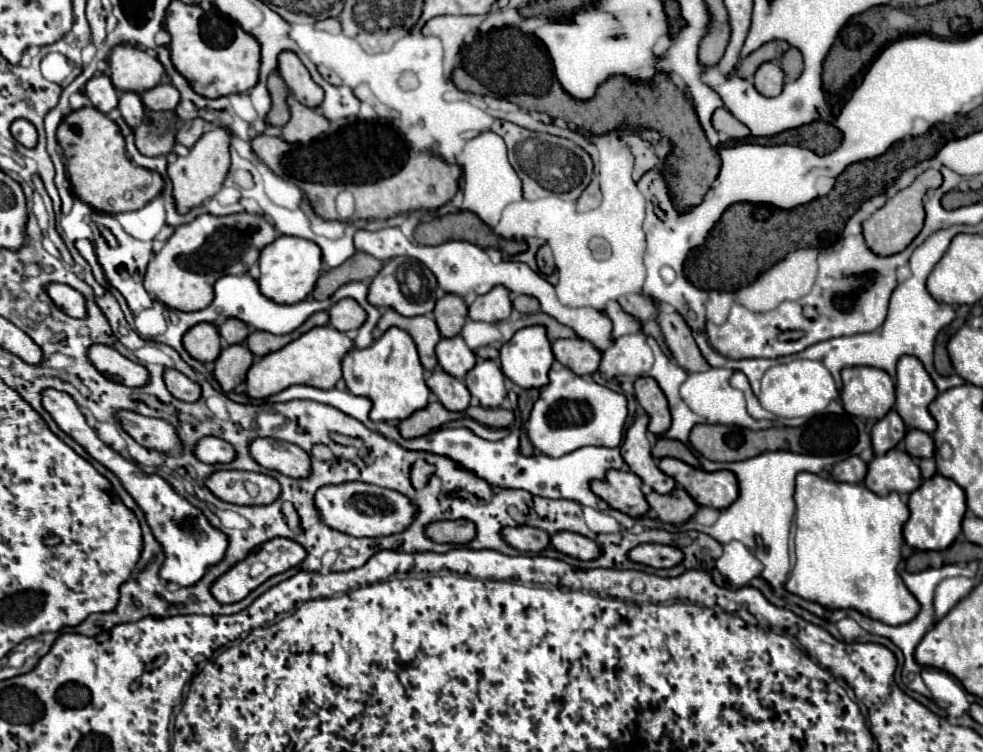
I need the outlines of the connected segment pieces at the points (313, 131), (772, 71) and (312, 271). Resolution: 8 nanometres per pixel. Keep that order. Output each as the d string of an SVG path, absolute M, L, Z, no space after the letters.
M293 95L287 97L287 103L291 107L291 119L283 127L283 139L289 143L307 143L319 135L323 135L329 129L329 119L319 111L305 107L299 103Z
M767 61L757 69L757 73L753 77L753 85L761 95L775 97L783 91L783 79L785 79L785 73L779 67L779 63Z
M279 237L261 251L261 277L257 279L261 293L277 303L299 303L315 289L321 275L321 247L301 237Z

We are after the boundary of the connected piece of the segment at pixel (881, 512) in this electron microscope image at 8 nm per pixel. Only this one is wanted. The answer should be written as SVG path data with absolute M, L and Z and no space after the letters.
M799 473L795 487L795 555L797 563L791 571L785 589L815 601L827 609L857 609L865 617L877 619L885 625L909 623L919 607L917 599L909 593L903 579L897 573L903 545L903 525L909 519L909 509L897 493L879 497L863 483L839 483L833 479L821 479L813 473Z

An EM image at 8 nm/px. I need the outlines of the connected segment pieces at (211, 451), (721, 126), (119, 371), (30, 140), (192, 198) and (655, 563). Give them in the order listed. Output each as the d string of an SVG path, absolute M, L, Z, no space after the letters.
M205 437L197 445L197 457L203 463L231 463L237 457L237 451L233 449L231 443L225 443L223 439L217 437Z
M725 107L717 109L713 113L713 127L719 131L719 133L727 133L731 139L743 139L743 137L749 137L749 129L739 121L735 119Z
M93 345L89 349L89 359L105 377L113 379L115 383L123 383L127 387L143 387L149 383L147 367L123 357L109 345Z
M17 119L11 125L11 133L23 147L33 149L37 145L37 129L27 119Z
M215 127L213 131L207 131L191 147L187 157L177 157L173 163L169 163L167 173L169 173L171 183L173 183L173 197L177 199L177 211L179 213L201 205L205 199L213 197L221 189L221 185L229 173L229 165L231 165L229 145L231 145L229 129L227 127Z
M645 543L645 545L637 545L629 557L637 563L655 567L655 569L669 569L675 567L683 561L683 551L679 547L673 545L659 545L659 543Z

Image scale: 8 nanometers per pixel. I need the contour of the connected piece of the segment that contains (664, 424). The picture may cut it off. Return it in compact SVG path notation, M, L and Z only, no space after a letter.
M639 377L635 381L635 395L639 405L649 415L649 431L655 435L663 435L671 427L671 413L667 405L667 397L661 391L659 383L653 377Z

